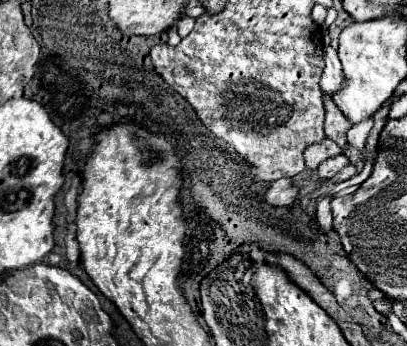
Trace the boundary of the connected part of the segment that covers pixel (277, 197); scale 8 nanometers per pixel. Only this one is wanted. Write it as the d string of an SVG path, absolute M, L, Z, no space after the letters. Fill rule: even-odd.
M278 179L274 183L270 183L268 191L266 191L266 201L274 207L288 207L296 201L300 193L300 187L296 183L292 183L292 179Z

